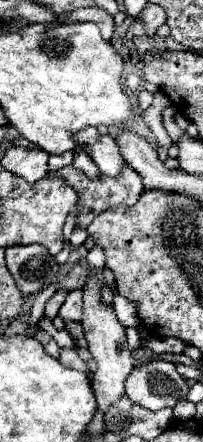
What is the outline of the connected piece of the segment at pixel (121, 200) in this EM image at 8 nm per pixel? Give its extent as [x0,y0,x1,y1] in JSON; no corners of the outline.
[52,166,144,226]

